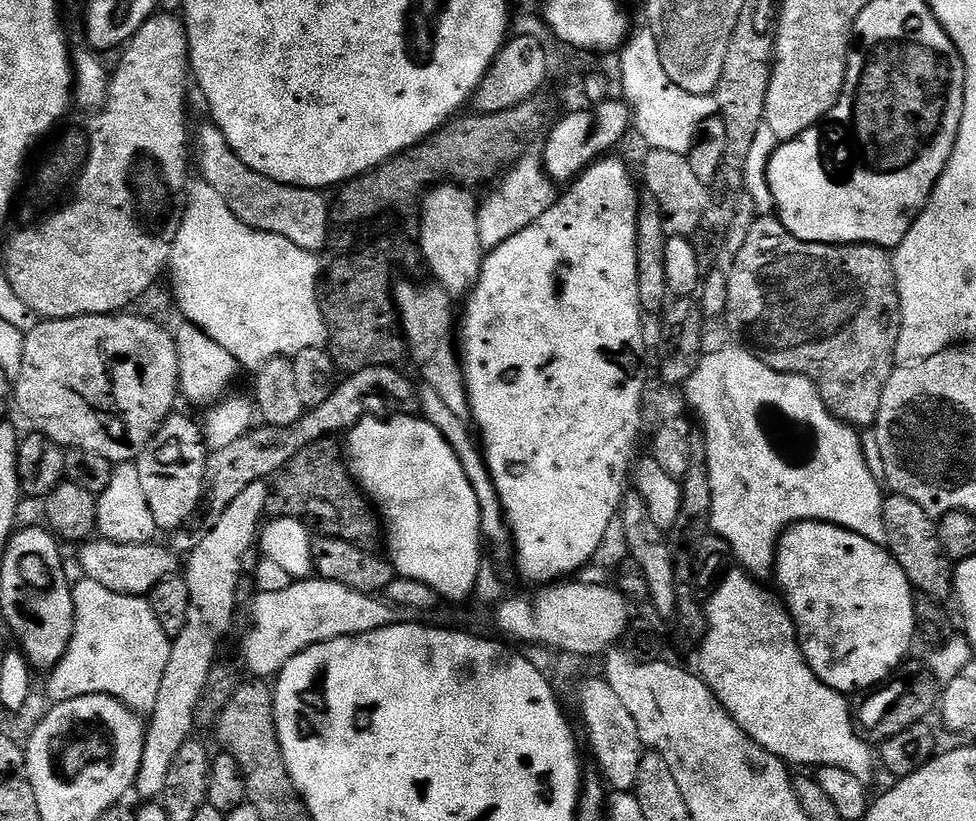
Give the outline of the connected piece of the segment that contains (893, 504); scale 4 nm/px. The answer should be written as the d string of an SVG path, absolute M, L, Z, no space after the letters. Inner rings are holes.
M892 494L885 499L882 522L886 526L886 547L898 566L902 566L902 570L908 575L913 589L929 600L947 601L947 596L951 597L954 592L954 564L944 553L940 530L933 516L922 510L918 502Z

